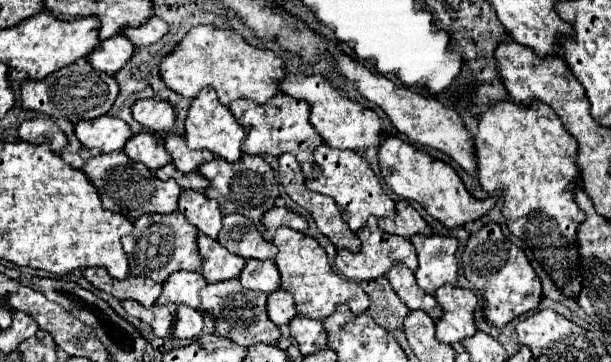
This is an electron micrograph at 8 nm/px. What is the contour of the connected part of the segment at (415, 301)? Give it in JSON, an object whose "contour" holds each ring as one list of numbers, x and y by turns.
{"contour":[[394,264,390,268,390,272,388,272,388,280,390,280,394,292,398,294,398,298,410,310,424,310,434,320,440,320,442,318,444,312,438,306,436,298,420,290,420,286,416,284,416,278,414,278,414,272,410,268,406,268,404,264]]}

